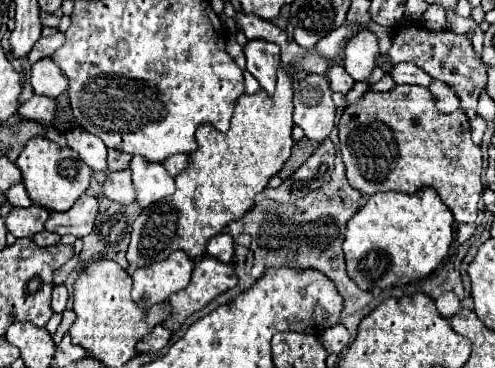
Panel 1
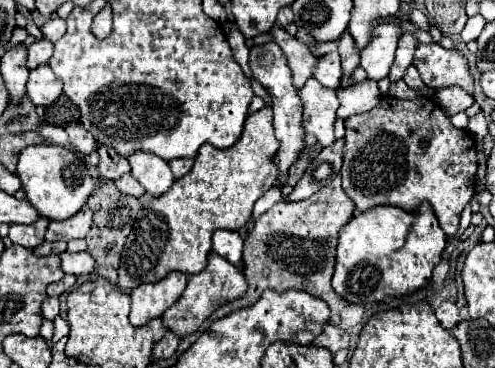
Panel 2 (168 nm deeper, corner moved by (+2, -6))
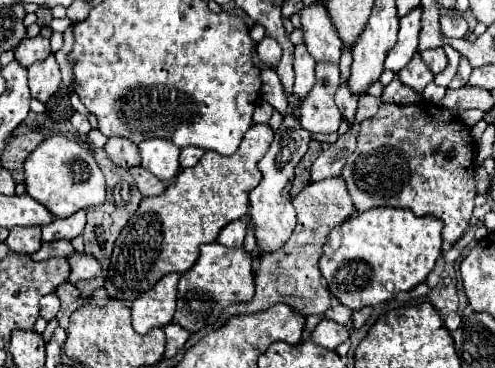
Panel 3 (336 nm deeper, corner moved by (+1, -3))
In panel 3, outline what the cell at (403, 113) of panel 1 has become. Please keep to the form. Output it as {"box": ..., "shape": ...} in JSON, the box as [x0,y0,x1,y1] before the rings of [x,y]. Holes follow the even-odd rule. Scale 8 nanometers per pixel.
{"box":[340,101,476,243],"shape":[[[420,101],[414,105],[382,105],[380,117],[372,117],[362,121],[362,129],[358,135],[358,147],[348,157],[346,165],[340,171],[348,193],[354,201],[358,213],[364,213],[372,207],[400,207],[410,209],[414,215],[434,215],[444,221],[442,239],[456,243],[472,217],[476,183],[474,183],[474,141],[470,129],[450,111],[444,111],[440,105],[432,105],[428,101]]]}

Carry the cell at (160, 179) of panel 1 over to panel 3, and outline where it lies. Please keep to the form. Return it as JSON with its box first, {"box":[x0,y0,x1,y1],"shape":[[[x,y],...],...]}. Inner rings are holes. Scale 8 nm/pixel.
{"box":[140,139,180,181],"shape":[[[148,139],[142,141],[140,145],[140,155],[142,155],[142,167],[154,173],[162,181],[172,181],[178,171],[178,155],[180,147],[176,147],[168,139]]]}

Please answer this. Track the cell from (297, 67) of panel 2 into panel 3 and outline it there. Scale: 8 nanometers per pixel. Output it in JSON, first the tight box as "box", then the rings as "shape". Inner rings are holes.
{"box":[294,45,314,101],"shape":[[[296,45],[296,55],[294,55],[294,71],[296,71],[296,81],[294,81],[294,93],[302,101],[308,91],[314,85],[314,59],[308,55],[308,49],[302,45]]]}

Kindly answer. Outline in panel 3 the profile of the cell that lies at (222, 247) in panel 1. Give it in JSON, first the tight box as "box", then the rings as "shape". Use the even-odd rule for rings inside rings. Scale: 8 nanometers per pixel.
{"box":[216,219,246,249],"shape":[[[236,219],[236,221],[228,223],[228,225],[220,231],[220,235],[218,235],[216,241],[218,241],[220,245],[224,245],[224,247],[234,249],[234,247],[242,247],[244,235],[246,235],[246,221],[244,221],[244,219]]]}

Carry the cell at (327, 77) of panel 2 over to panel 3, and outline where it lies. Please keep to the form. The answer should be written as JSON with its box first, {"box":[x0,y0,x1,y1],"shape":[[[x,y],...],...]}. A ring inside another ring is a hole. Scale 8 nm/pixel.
{"box":[300,1,342,63],"shape":[[[314,1],[300,11],[300,17],[302,17],[304,43],[310,55],[316,61],[338,63],[342,41],[338,39],[338,33],[328,17],[326,7],[320,7],[320,3]]]}

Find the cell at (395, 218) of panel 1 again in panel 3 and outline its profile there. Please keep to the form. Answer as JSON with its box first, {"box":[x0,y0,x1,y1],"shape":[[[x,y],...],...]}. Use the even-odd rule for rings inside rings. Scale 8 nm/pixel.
{"box":[320,207,442,307],"shape":[[[378,207],[366,213],[356,213],[330,231],[322,247],[320,271],[330,293],[344,307],[374,307],[386,299],[392,299],[400,291],[410,291],[424,283],[442,253],[440,233],[440,219],[416,217],[408,209]]]}

